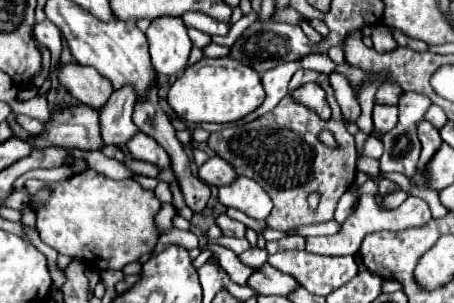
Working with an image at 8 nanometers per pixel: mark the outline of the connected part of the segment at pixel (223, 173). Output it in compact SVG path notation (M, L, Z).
M213 156L199 168L199 178L209 186L227 186L235 182L237 172L229 162L219 156Z

